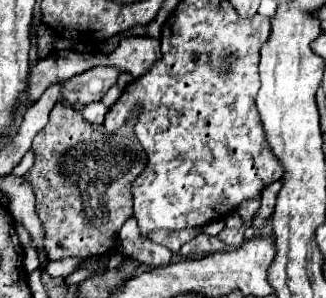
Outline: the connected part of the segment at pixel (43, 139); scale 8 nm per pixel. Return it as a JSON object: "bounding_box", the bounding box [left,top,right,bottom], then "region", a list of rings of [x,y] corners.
{"bounding_box":[25,103,147,261],"region":[[[57,103],[49,123],[35,135],[35,165],[25,175],[37,195],[37,215],[45,229],[45,249],[51,261],[63,257],[93,257],[115,247],[119,229],[133,215],[131,183],[145,171],[147,155],[133,133],[139,107],[123,125],[123,135],[89,123],[79,109]]]}

